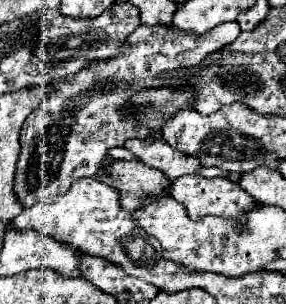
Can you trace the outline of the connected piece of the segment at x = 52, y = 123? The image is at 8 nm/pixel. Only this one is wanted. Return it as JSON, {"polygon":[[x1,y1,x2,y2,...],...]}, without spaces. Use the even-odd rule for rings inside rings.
{"polygon":[[236,21,222,23,208,31,208,35,184,35,164,25,140,25,128,37,128,51,116,55,108,63,94,63,78,75,56,83,54,97,46,99,32,115,26,117,20,131,20,157,16,169,16,195,24,207,48,197,68,191,80,177,94,177,104,167,104,157,114,147,124,147,130,137,145,140,150,129,136,125,136,117,120,113,120,107,142,89,160,85,184,85,186,79,158,79,160,71,184,69,198,65,208,53,220,49,224,43,236,41,240,27]]}

